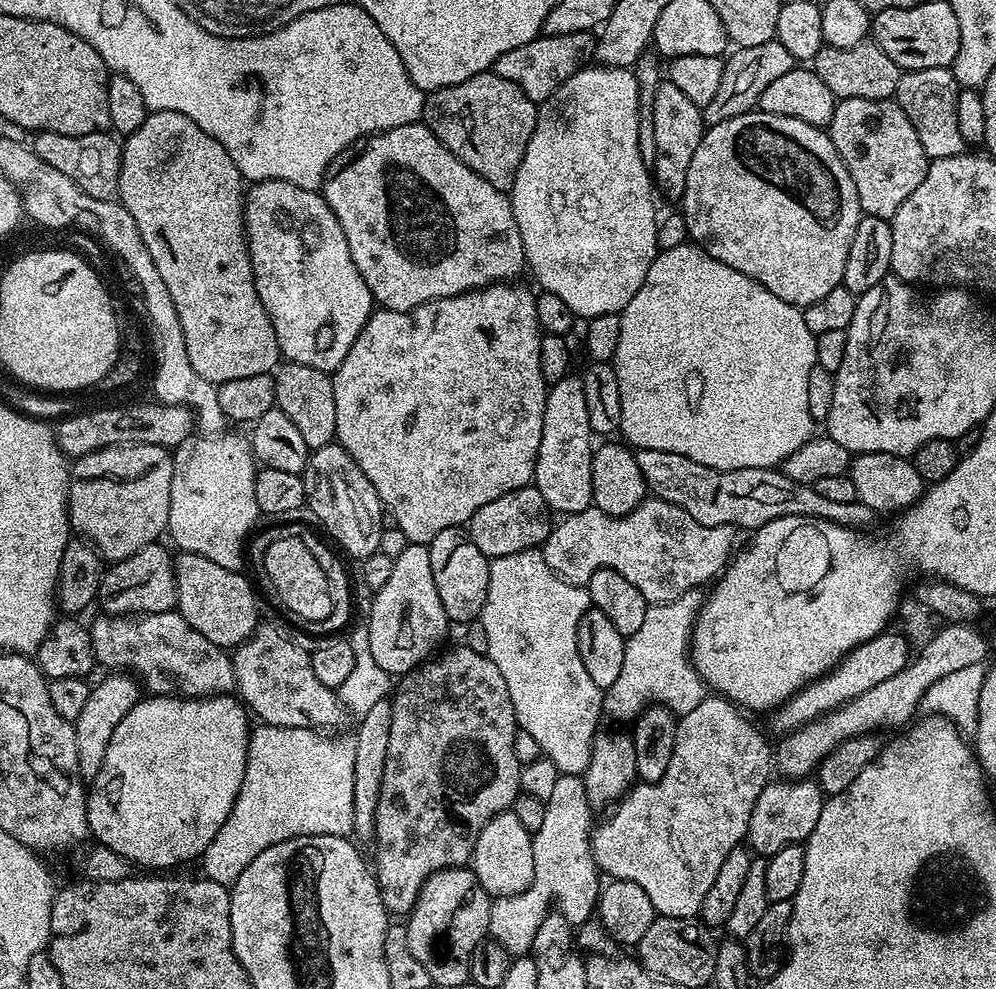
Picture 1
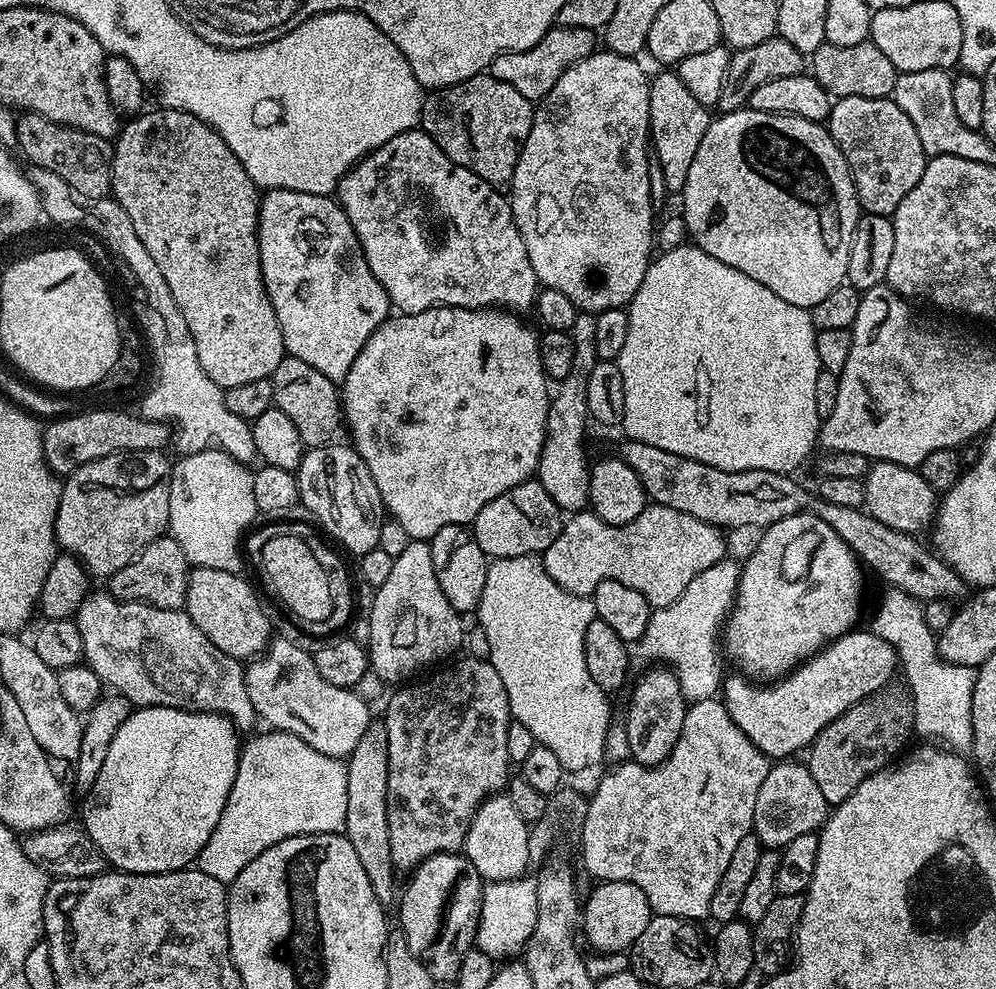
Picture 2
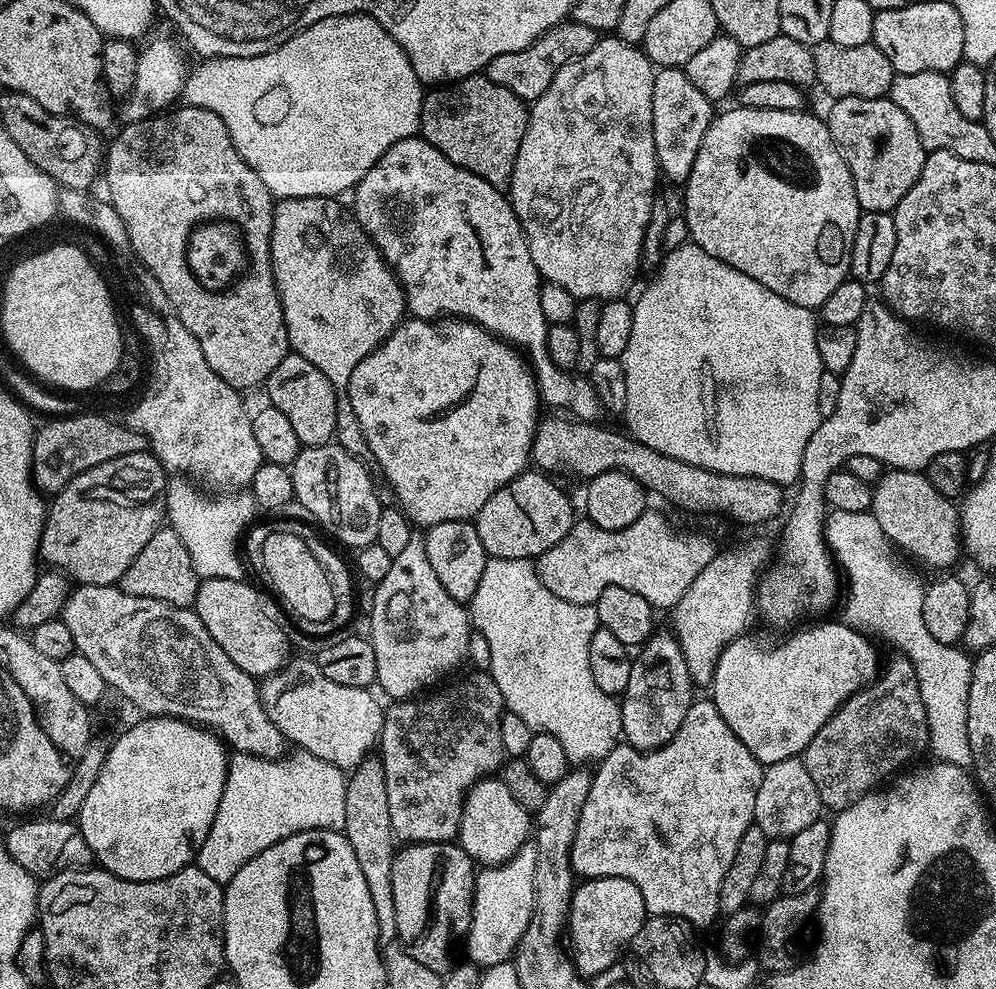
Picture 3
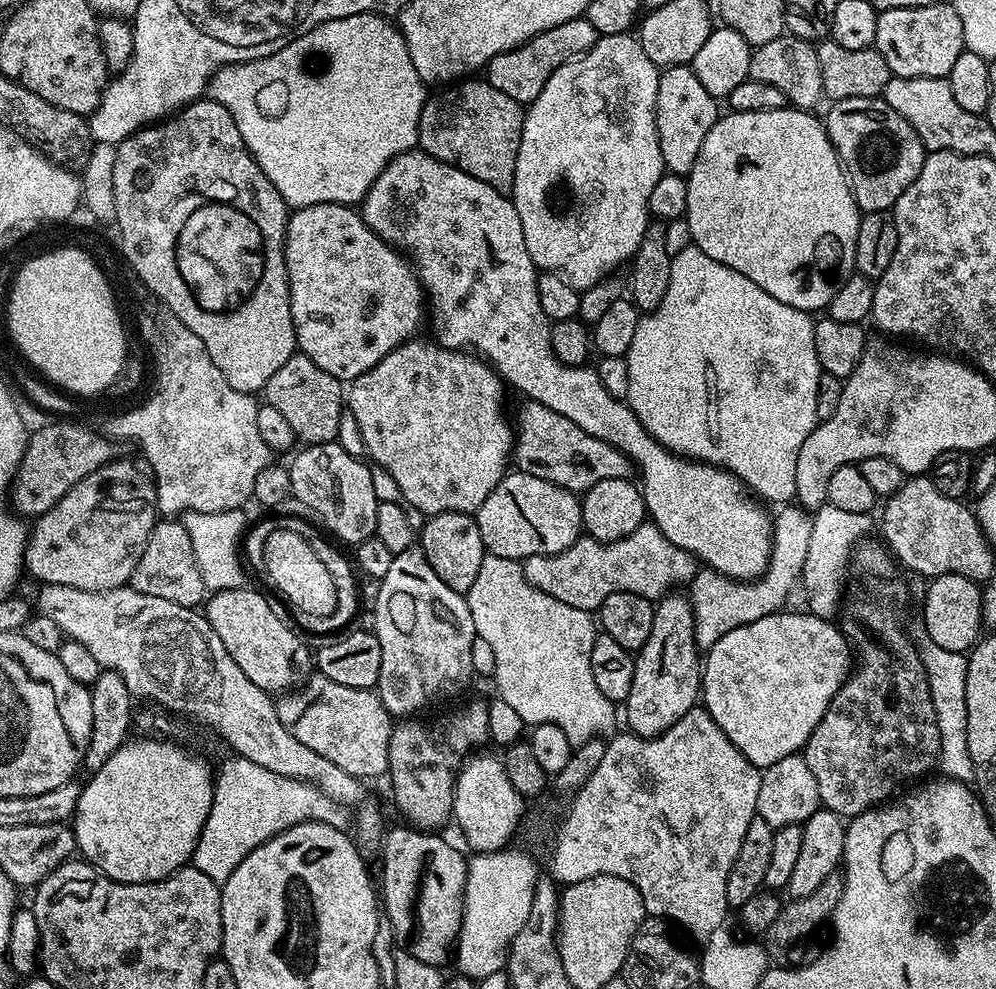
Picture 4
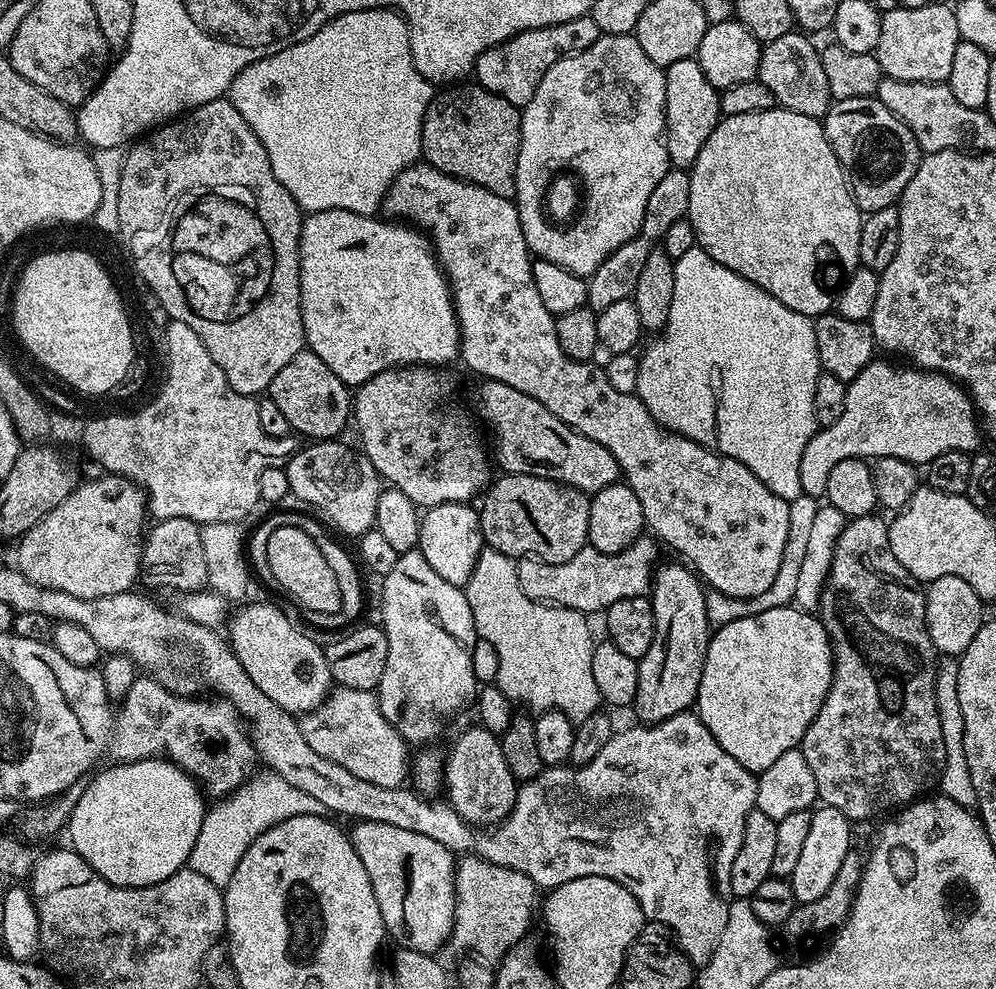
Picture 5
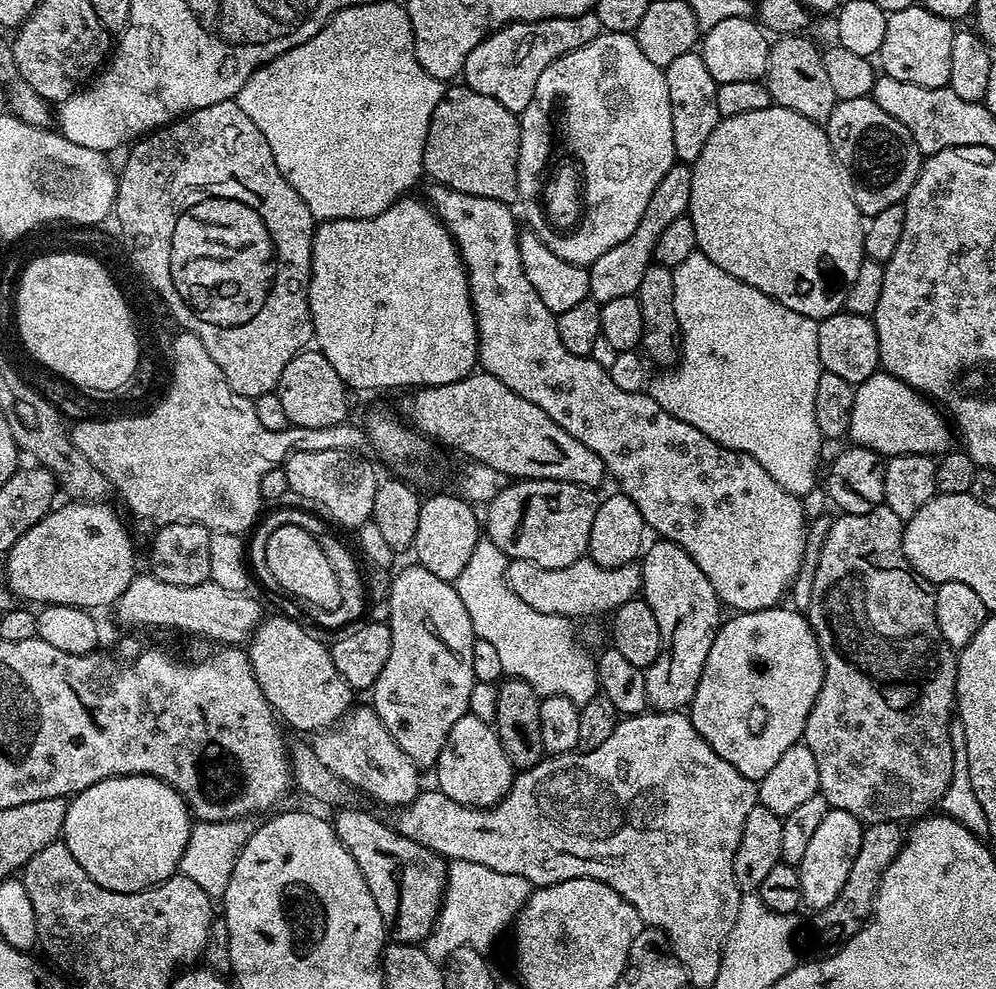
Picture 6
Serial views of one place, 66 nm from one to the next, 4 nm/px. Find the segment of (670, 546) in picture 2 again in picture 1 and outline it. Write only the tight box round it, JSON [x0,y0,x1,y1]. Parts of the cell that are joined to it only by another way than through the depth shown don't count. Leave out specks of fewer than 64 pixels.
[542,498,738,604]

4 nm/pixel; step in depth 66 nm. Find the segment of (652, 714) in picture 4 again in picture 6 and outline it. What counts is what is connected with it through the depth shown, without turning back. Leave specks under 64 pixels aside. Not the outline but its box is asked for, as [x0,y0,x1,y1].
[640,538,722,712]

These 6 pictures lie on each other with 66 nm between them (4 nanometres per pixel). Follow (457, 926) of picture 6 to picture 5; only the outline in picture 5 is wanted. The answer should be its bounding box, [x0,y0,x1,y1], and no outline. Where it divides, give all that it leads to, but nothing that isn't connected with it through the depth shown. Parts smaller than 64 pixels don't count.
[442,854,538,966]

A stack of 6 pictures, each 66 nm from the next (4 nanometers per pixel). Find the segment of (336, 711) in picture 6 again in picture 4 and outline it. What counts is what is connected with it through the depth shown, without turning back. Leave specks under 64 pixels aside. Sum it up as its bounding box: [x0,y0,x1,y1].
[206,586,314,693]

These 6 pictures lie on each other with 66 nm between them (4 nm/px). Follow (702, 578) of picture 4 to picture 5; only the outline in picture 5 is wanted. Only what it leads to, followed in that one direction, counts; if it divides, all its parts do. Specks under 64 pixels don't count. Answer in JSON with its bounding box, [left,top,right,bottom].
[706,494,818,626]

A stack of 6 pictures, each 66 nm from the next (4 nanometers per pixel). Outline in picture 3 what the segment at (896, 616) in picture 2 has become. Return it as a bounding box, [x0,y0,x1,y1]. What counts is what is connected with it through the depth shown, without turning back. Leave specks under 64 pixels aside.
[824,510,974,769]

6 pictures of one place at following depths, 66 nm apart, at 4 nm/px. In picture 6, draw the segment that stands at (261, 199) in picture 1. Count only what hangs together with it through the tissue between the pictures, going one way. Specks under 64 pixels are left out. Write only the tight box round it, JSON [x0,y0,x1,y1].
[308,194,480,389]

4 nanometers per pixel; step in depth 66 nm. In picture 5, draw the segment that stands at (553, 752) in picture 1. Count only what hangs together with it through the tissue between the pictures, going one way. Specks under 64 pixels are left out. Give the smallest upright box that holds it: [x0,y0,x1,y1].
[466,547,602,722]

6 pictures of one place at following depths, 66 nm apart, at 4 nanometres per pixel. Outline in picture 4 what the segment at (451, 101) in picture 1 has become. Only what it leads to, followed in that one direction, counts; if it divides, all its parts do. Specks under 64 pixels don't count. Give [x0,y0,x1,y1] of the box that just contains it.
[418,78,525,193]

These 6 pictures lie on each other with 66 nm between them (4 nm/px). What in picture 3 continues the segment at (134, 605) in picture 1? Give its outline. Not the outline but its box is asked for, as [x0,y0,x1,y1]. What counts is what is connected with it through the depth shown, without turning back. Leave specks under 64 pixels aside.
[118,526,200,608]

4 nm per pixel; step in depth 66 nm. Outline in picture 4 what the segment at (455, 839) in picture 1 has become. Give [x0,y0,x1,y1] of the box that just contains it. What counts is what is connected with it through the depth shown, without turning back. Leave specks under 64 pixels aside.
[387,699,490,830]

